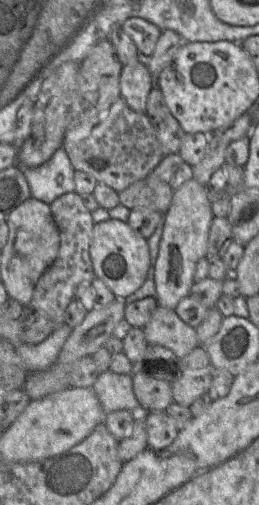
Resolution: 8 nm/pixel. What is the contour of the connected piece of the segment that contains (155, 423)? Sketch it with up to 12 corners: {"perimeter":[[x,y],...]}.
{"perimeter":[[165,411],[145,414],[147,444],[162,450],[179,434]]}

